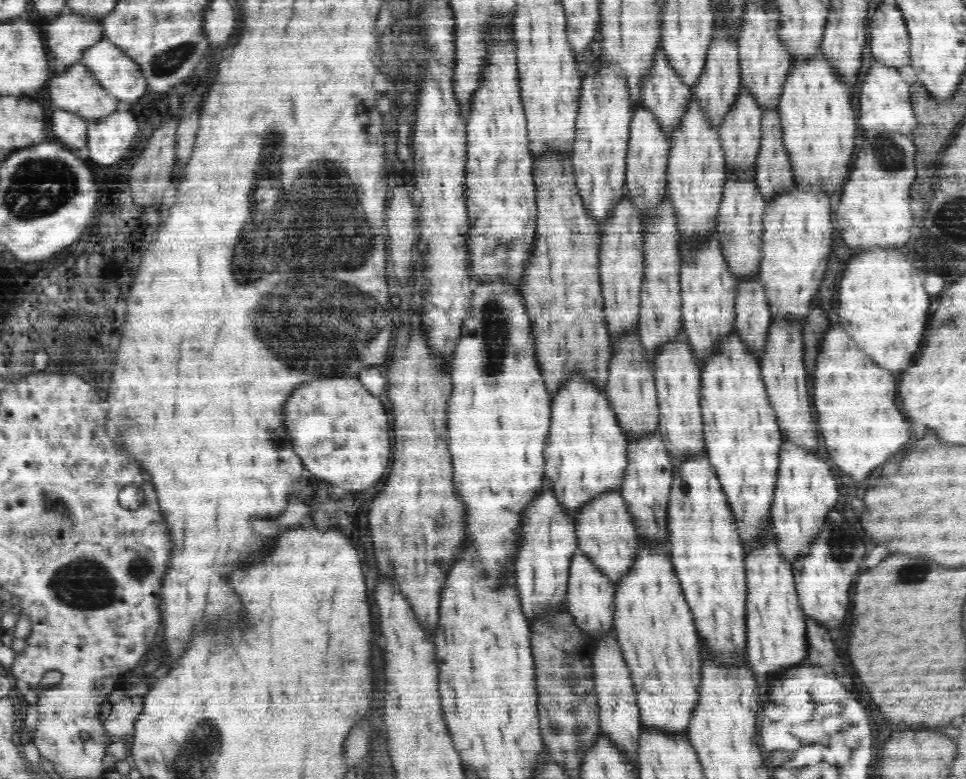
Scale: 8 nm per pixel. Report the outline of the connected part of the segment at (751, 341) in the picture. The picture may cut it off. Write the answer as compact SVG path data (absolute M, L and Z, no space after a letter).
M759 278L746 279L736 285L734 330L750 349L750 355L761 358L772 320L766 291Z

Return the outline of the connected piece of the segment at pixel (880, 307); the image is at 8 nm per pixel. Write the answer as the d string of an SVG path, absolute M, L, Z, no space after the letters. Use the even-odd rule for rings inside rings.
M870 248L848 262L838 292L837 322L852 340L856 340L856 344L882 368L910 368L926 330L926 324L920 322L928 320L930 308L930 296L914 264L898 250Z

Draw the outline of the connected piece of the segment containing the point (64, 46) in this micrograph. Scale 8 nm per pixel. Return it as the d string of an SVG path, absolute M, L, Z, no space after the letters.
M67 10L48 26L46 44L56 62L62 62L62 68L67 68L81 63L83 52L102 40L105 35L102 28L98 19L88 20Z

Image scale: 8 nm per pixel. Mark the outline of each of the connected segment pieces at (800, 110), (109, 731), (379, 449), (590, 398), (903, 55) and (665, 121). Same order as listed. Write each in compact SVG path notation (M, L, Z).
M821 50L814 55L814 60L810 60L810 64L793 64L777 106L794 182L800 187L820 186L828 194L845 182L858 130L856 114L852 110L853 98L834 70Z
M143 697L127 698L112 705L111 713L102 721L106 738L110 744L124 740L132 732L143 709Z
M334 378L334 380L318 380L318 382L310 382L310 384L302 384L302 388L298 388L298 392L294 392L294 396L290 397L290 404L286 404L286 426L285 431L290 432L289 440L294 440L294 452L298 452L298 456L302 456L302 464L306 470L310 470L316 478L322 478L322 480L328 480L344 490L364 490L364 488L370 488L374 486L388 470L390 466L390 422L388 422L388 416L386 416L386 410L382 406L382 402L372 396L364 386L360 386L358 380L346 380L346 378Z
M584 375L568 377L551 400L551 417L545 446L545 477L554 498L562 503L562 510L572 517L582 512L586 504L604 495L606 491L618 491L628 468L627 438L616 419L607 394L594 387Z
M880 4L869 22L868 34L873 60L898 69L911 64L910 40L905 17L896 4Z
M656 50L654 64L643 78L640 101L643 108L658 119L666 138L672 138L673 132L681 126L681 116L685 115L692 94L692 86L678 78L663 50Z

